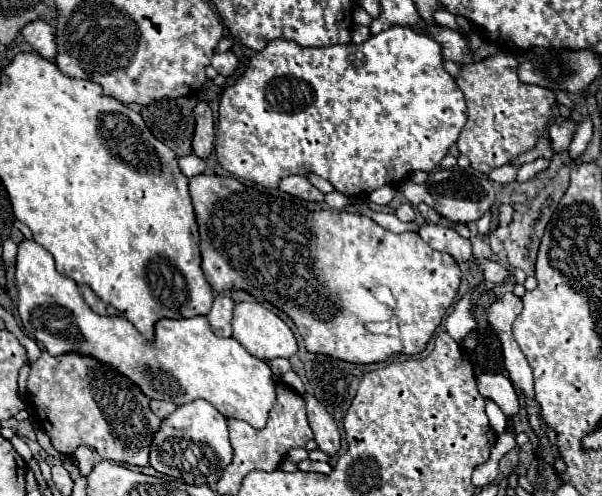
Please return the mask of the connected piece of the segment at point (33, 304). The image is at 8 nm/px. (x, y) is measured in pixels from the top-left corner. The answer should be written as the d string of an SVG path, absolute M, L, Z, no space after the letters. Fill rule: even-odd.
M23 240L19 244L17 252L17 310L23 324L23 332L33 338L37 344L41 344L51 356L61 354L79 354L79 356L91 356L99 364L105 364L125 378L129 378L147 398L151 400L167 400L173 404L187 404L195 398L203 398L211 402L225 418L237 418L245 420L255 428L263 428L267 422L267 414L275 402L275 374L271 368L249 354L237 340L233 338L217 338L211 332L209 320L205 316L193 316L193 318L161 318L155 324L155 338L147 342L145 338L137 338L135 326L123 318L123 316L99 316L95 314L85 300L81 298L77 284L65 276L61 276L55 270L53 256L39 246L35 240Z

